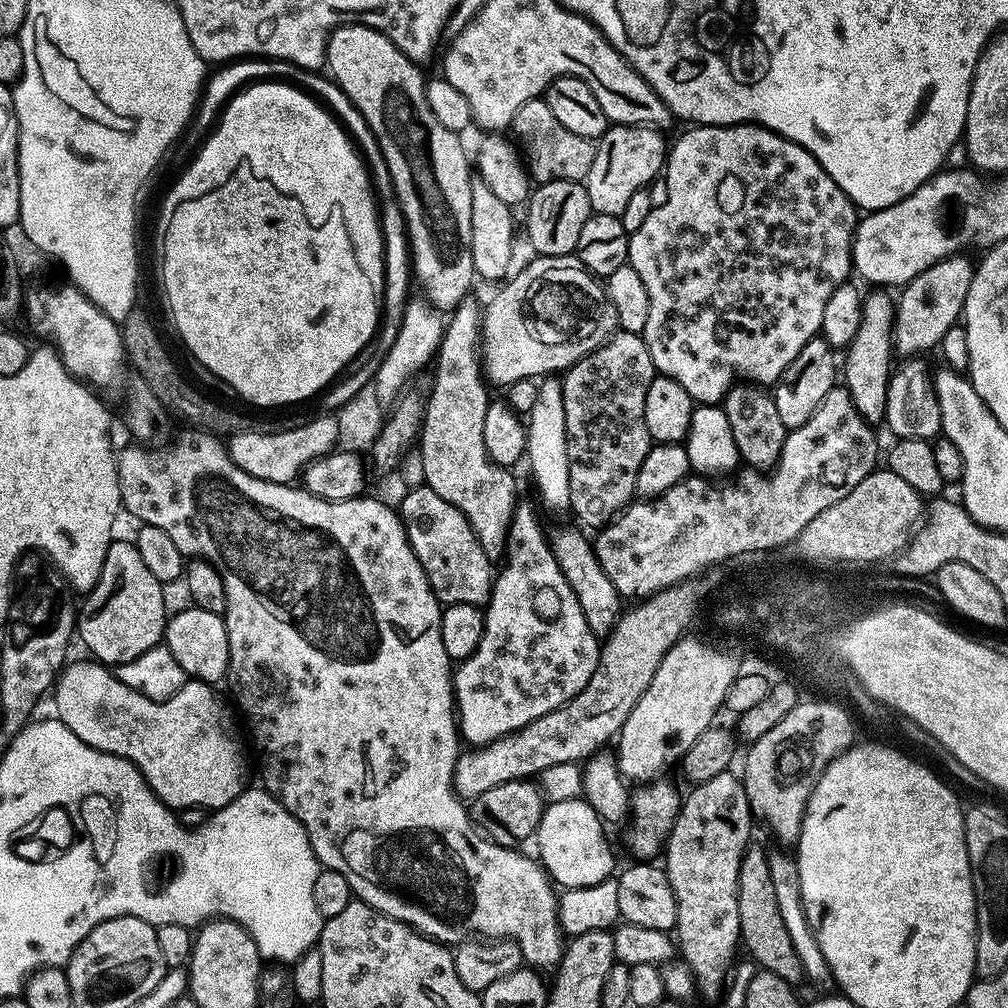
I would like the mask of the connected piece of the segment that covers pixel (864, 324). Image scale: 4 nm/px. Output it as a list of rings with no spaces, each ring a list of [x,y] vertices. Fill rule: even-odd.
[[[872,290],[872,293],[869,291],[865,295],[858,334],[854,334],[852,343],[842,356],[843,387],[848,389],[858,414],[862,414],[864,421],[873,426],[884,424],[888,379],[892,376],[894,368],[892,330],[896,327],[896,306],[893,297],[888,297],[884,292],[887,291]]]

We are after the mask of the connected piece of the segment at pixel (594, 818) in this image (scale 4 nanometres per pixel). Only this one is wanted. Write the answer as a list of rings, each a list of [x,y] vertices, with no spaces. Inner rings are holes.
[[[583,798],[570,799],[565,802],[548,804],[543,818],[537,828],[536,843],[538,842],[539,861],[549,877],[563,889],[585,888],[597,885],[598,882],[609,879],[613,875],[614,854],[606,836],[606,826],[600,816],[587,800]]]

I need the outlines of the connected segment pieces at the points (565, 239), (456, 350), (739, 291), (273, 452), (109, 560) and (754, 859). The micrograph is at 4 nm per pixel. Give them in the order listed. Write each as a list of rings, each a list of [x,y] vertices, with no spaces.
[[[551,180],[539,185],[526,201],[528,240],[541,256],[568,256],[577,246],[578,234],[592,215],[587,187],[579,180]]]
[[[472,298],[465,300],[451,313],[452,321],[446,324],[446,331],[441,338],[438,359],[435,361],[436,377],[432,380],[432,397],[427,397],[424,409],[424,426],[418,437],[418,453],[422,458],[425,471],[424,484],[438,494],[438,498],[446,498],[450,506],[462,510],[466,522],[470,522],[470,530],[474,530],[474,538],[478,538],[478,546],[482,546],[482,554],[493,562],[503,561],[504,550],[508,546],[508,527],[514,518],[516,504],[512,500],[512,480],[509,469],[498,466],[486,454],[486,441],[482,438],[482,418],[486,418],[486,410],[490,393],[489,385],[482,371],[482,308]]]
[[[701,124],[687,130],[689,132],[682,133],[673,144],[671,141],[666,152],[662,177],[667,185],[667,201],[653,208],[646,222],[629,235],[627,264],[638,270],[638,278],[642,278],[650,298],[650,314],[646,317],[642,335],[657,373],[678,382],[678,386],[682,386],[682,390],[686,390],[697,405],[719,405],[737,382],[775,385],[786,366],[798,358],[802,346],[821,335],[822,314],[826,310],[826,302],[830,302],[830,294],[834,294],[834,290],[838,290],[838,286],[842,286],[854,272],[852,236],[856,232],[858,209],[812,155],[777,132],[758,124]]]
[[[335,415],[316,416],[297,428],[284,428],[281,432],[256,432],[257,430],[236,430],[227,437],[226,447],[230,458],[246,474],[262,478],[275,484],[292,484],[312,461],[327,456],[337,447],[338,422]]]
[[[113,539],[106,550],[106,562],[102,562],[99,582],[86,593],[84,605],[78,608],[79,643],[81,640],[101,664],[119,666],[137,660],[164,639],[164,590],[165,585],[142,562],[135,543]]]
[[[757,842],[749,843],[748,849],[742,854],[741,865],[738,866],[738,922],[740,923],[740,938],[742,948],[757,960],[759,967],[770,974],[778,974],[787,984],[799,985],[804,980],[802,962],[794,950],[794,942],[790,942],[790,933],[782,922],[782,910],[778,910],[778,901],[774,895],[774,882],[770,879],[770,862],[768,852]]]

